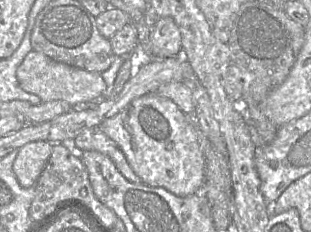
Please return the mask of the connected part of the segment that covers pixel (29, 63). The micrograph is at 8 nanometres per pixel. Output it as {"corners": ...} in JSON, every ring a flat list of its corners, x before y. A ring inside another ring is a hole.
{"corners":[[31,50,18,66,16,78,24,91,38,96,41,101,61,100,72,107,78,103,90,102,103,96,107,89,107,85,99,73,54,61,34,50]]}

